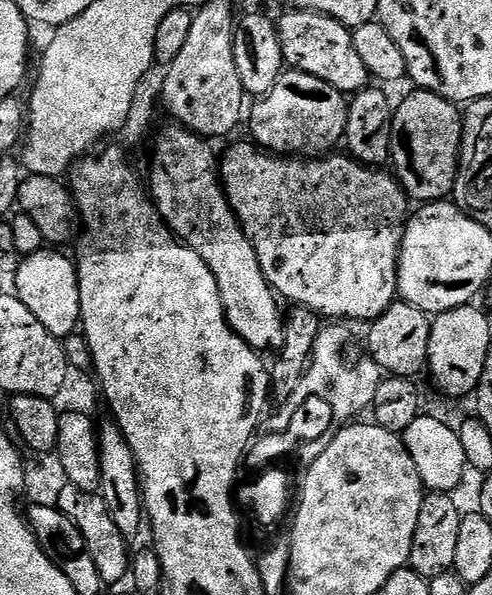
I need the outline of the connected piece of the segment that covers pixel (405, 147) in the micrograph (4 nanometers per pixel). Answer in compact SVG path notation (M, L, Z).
M426 89L412 92L401 102L398 100L393 111L391 172L406 197L414 202L444 201L452 194L457 178L463 113L454 102L429 93Z

